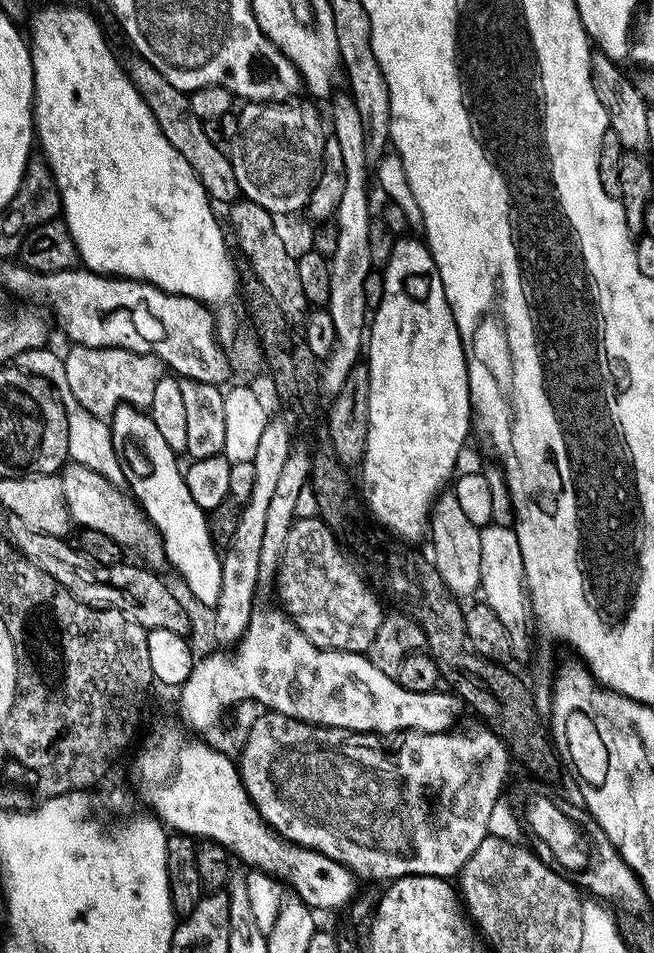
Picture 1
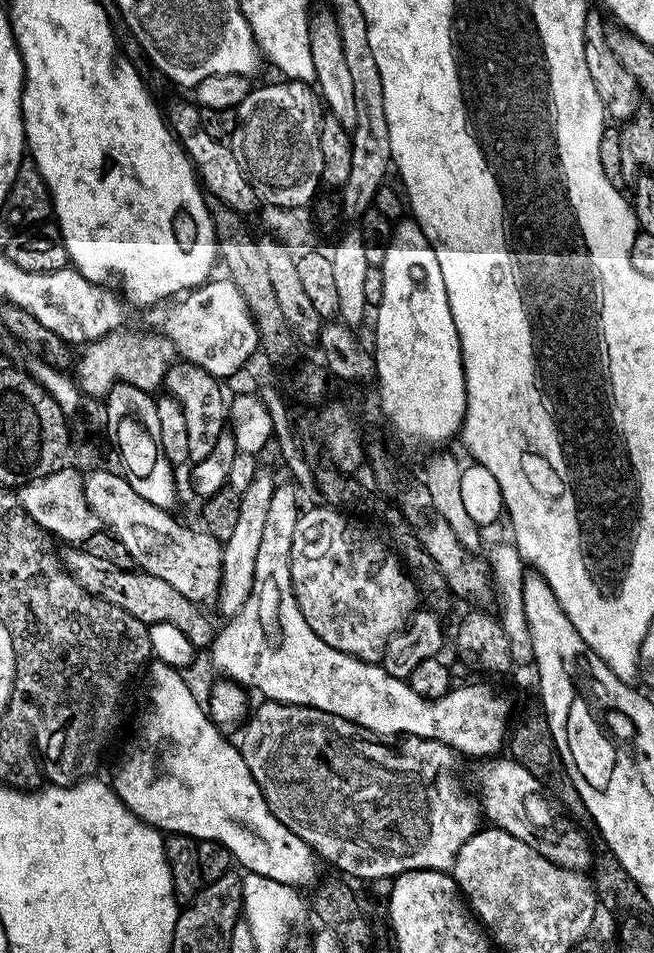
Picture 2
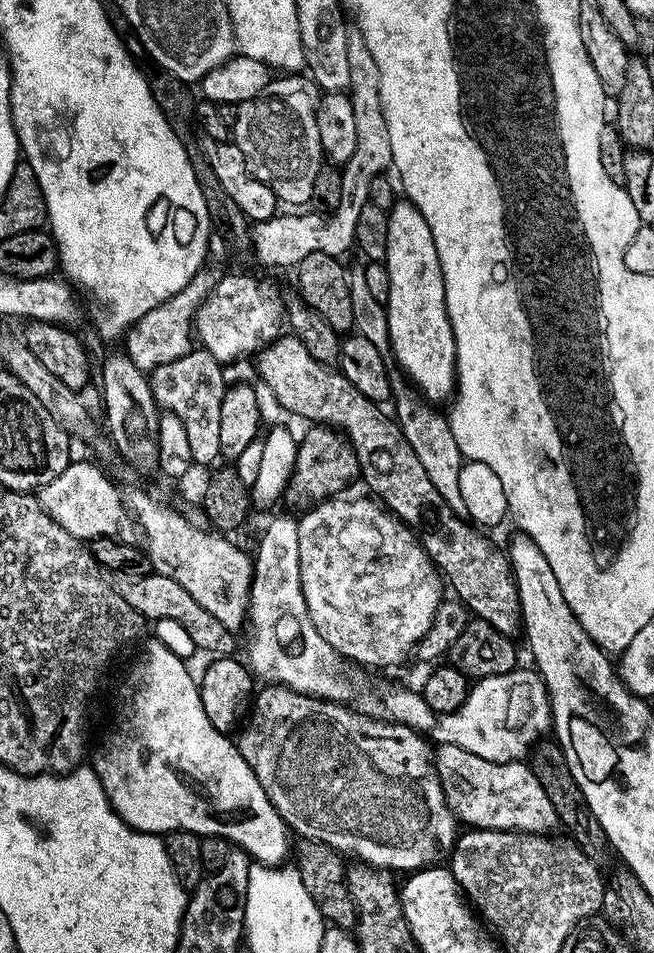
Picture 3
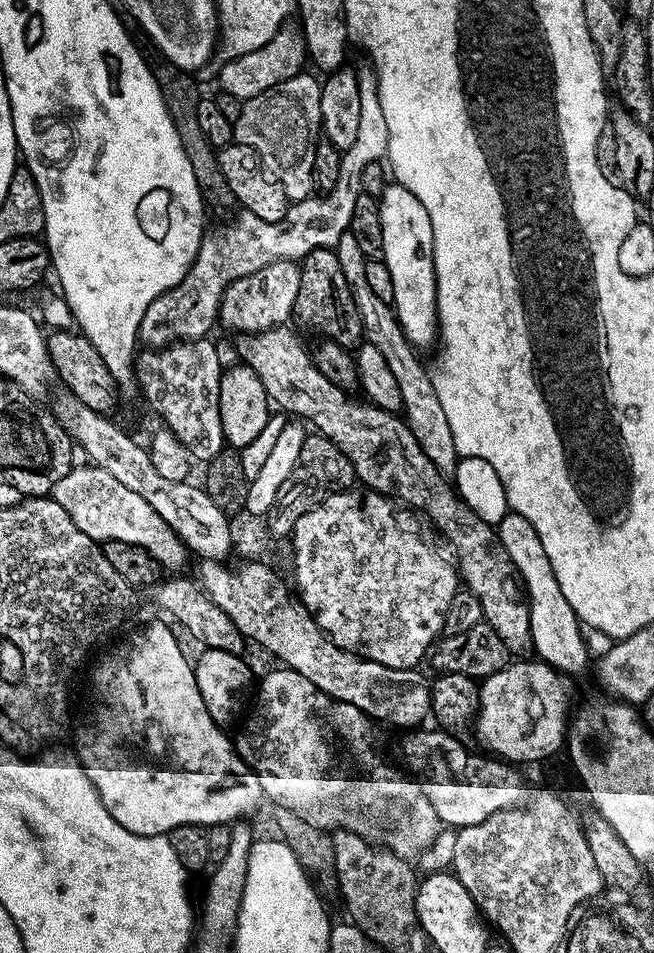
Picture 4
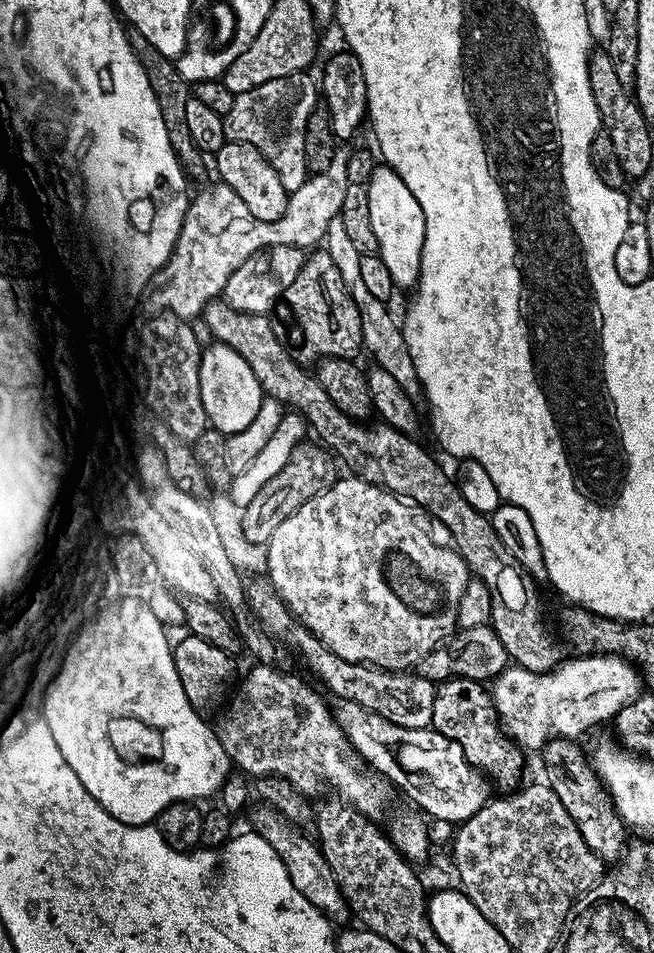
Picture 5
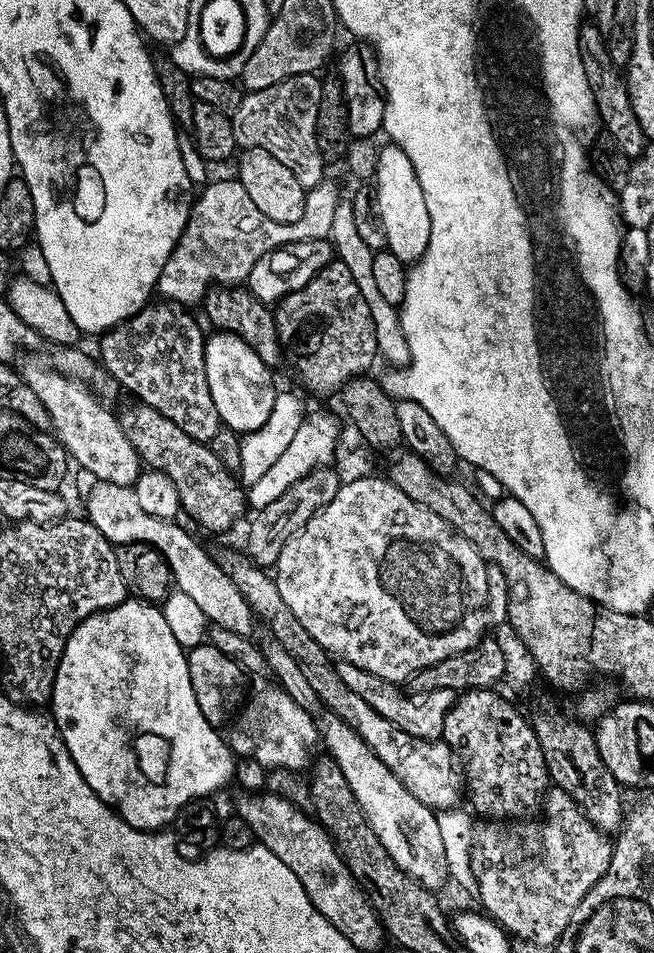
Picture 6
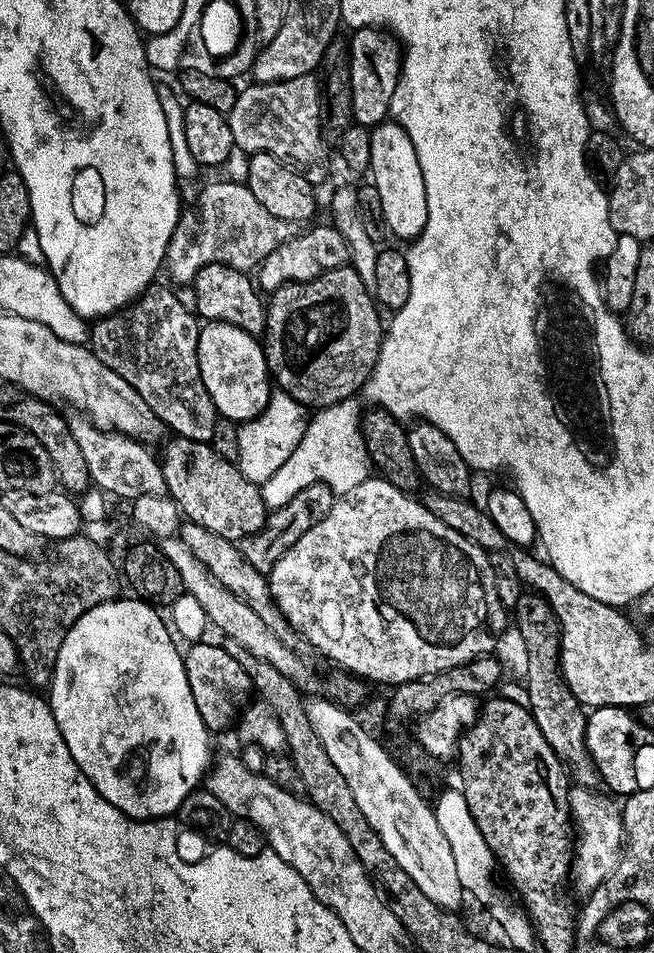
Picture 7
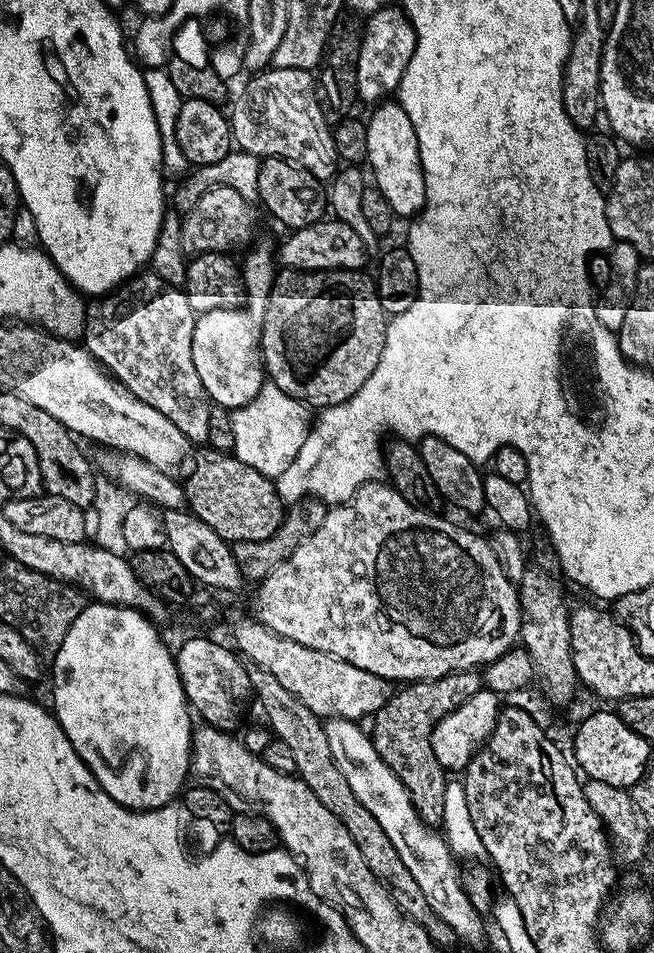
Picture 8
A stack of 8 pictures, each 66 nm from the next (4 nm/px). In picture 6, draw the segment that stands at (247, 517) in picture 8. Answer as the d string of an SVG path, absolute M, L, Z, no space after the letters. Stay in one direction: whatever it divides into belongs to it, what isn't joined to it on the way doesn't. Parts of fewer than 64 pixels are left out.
M132 402L129 408L119 409L118 419L141 461L151 471L166 473L170 482L174 482L174 490L178 490L181 509L189 512L202 527L224 532L246 512L246 492L241 481L228 473L229 465L219 461L207 443L190 438L182 426L170 422L166 414L158 414L149 404Z

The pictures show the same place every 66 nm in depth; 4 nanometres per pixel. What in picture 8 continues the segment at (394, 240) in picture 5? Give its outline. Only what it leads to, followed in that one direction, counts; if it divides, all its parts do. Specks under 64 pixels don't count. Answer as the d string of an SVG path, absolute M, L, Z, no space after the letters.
M381 102L371 109L372 117L367 117L368 147L367 167L372 167L374 186L386 198L393 217L408 216L412 218L424 207L426 182L420 165L418 138L406 110L398 102Z

